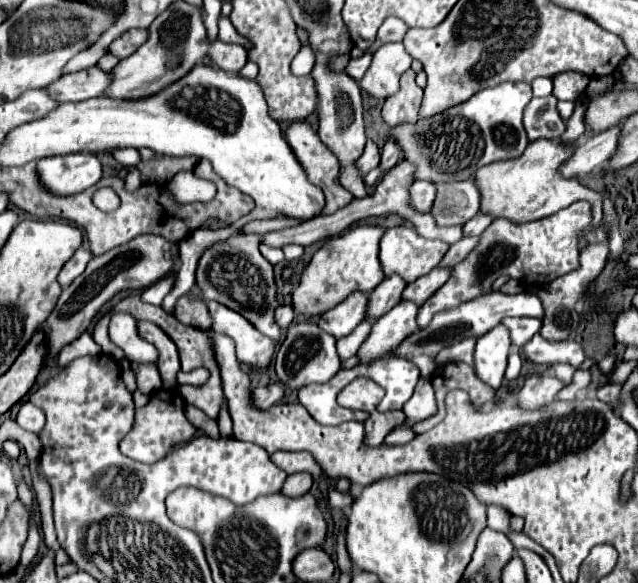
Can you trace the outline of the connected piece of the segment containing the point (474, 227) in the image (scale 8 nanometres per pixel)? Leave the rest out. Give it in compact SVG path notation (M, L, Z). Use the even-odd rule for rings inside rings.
M477 213L471 221L467 221L465 225L463 225L463 235L465 237L469 237L469 235L481 235L487 227L489 227L489 223L491 223L493 219L489 217L489 215L483 215L483 213Z

